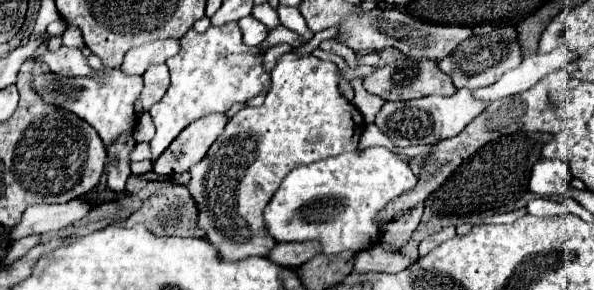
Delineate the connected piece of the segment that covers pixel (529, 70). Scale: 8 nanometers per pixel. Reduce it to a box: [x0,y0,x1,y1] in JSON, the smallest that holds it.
[473,47,577,101]

